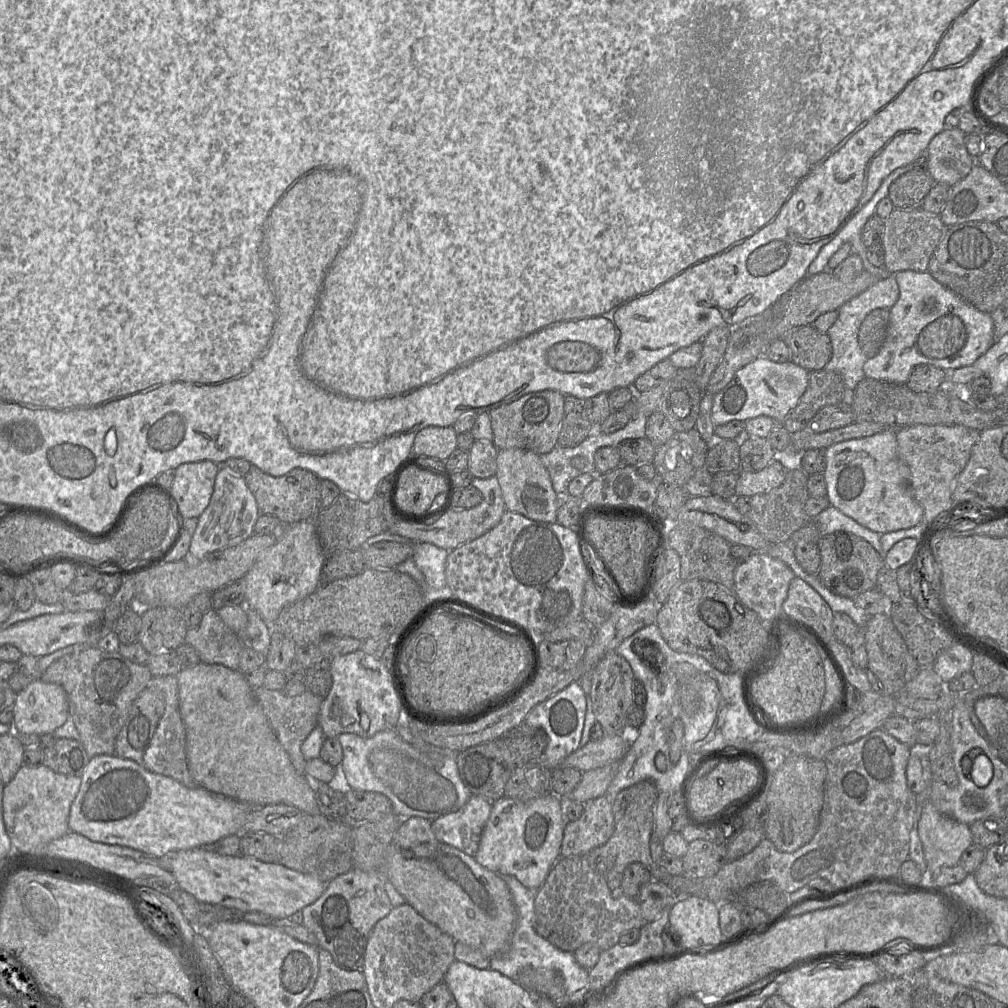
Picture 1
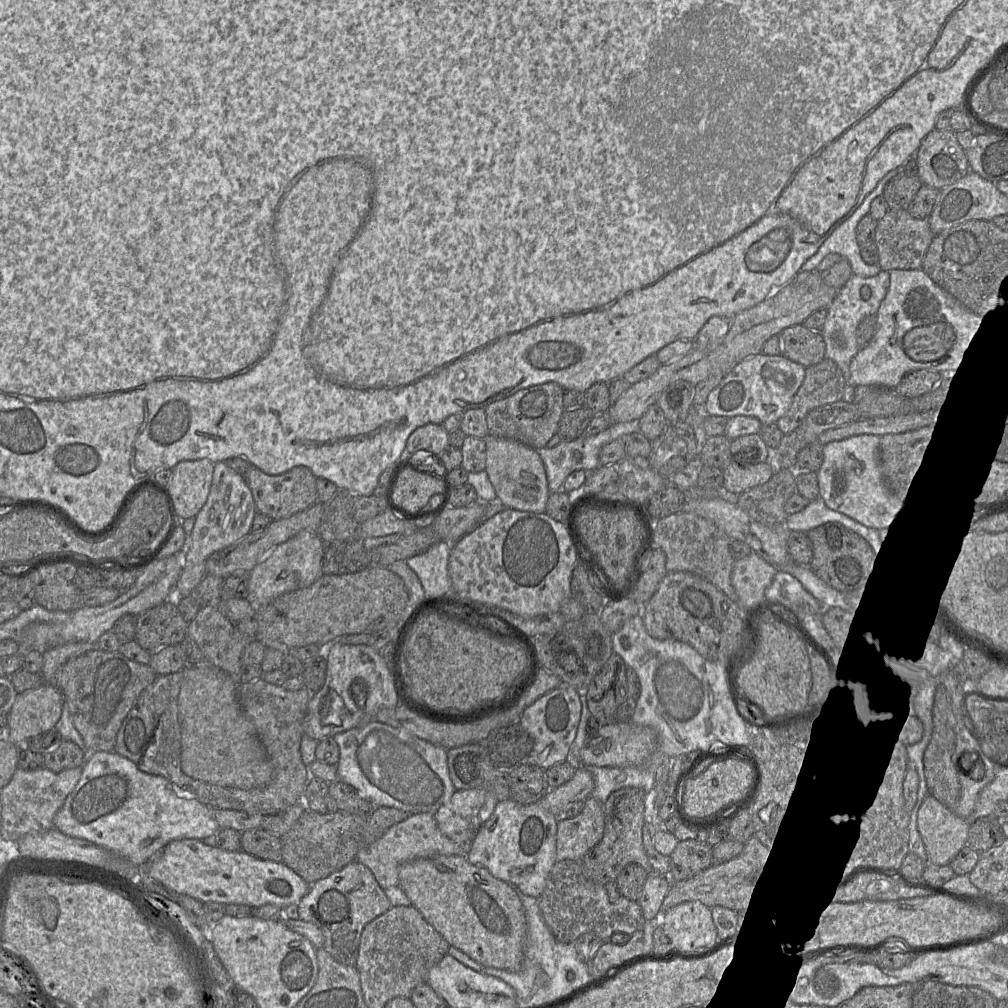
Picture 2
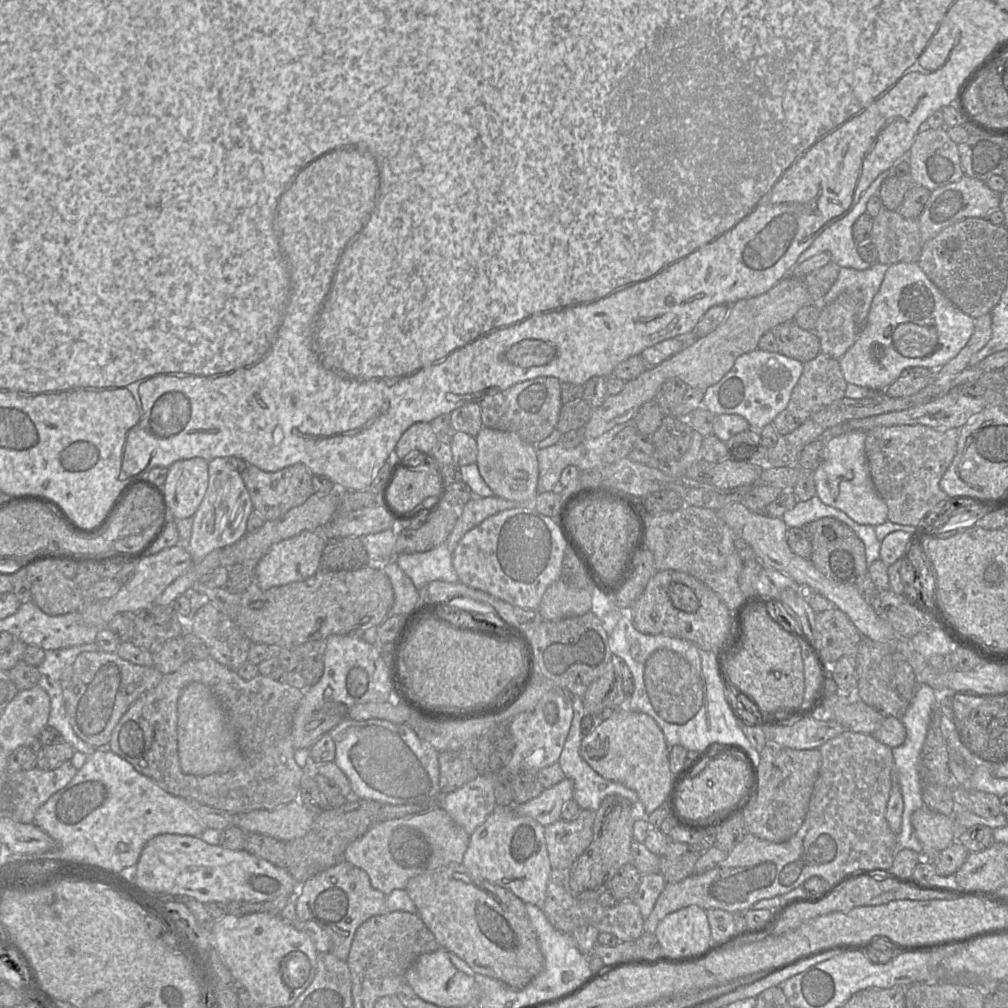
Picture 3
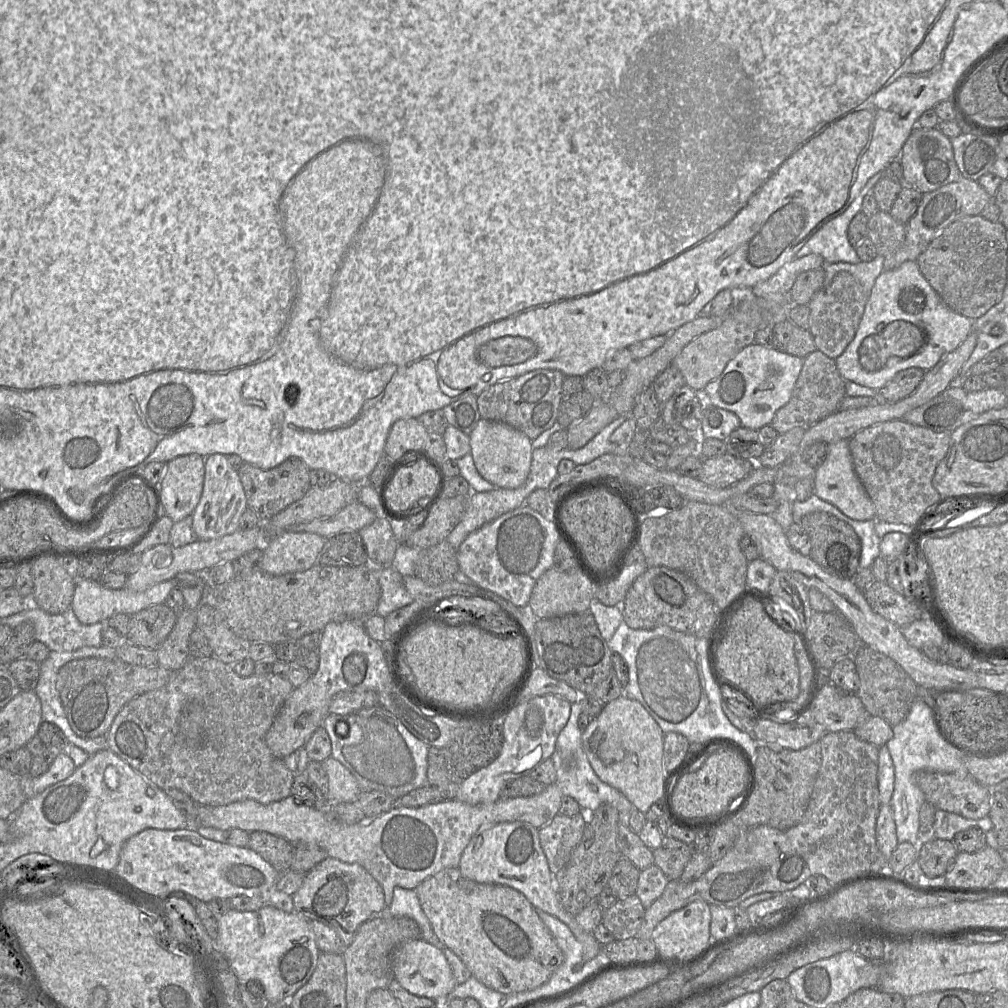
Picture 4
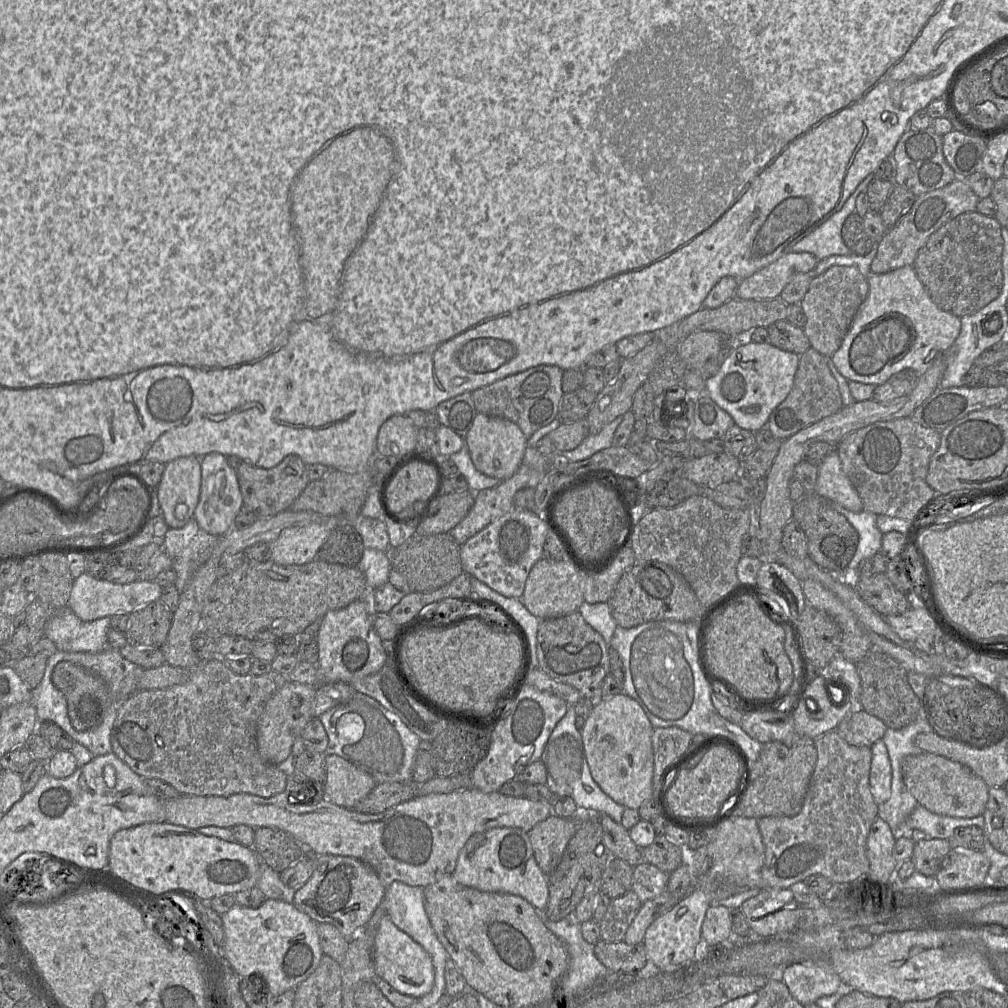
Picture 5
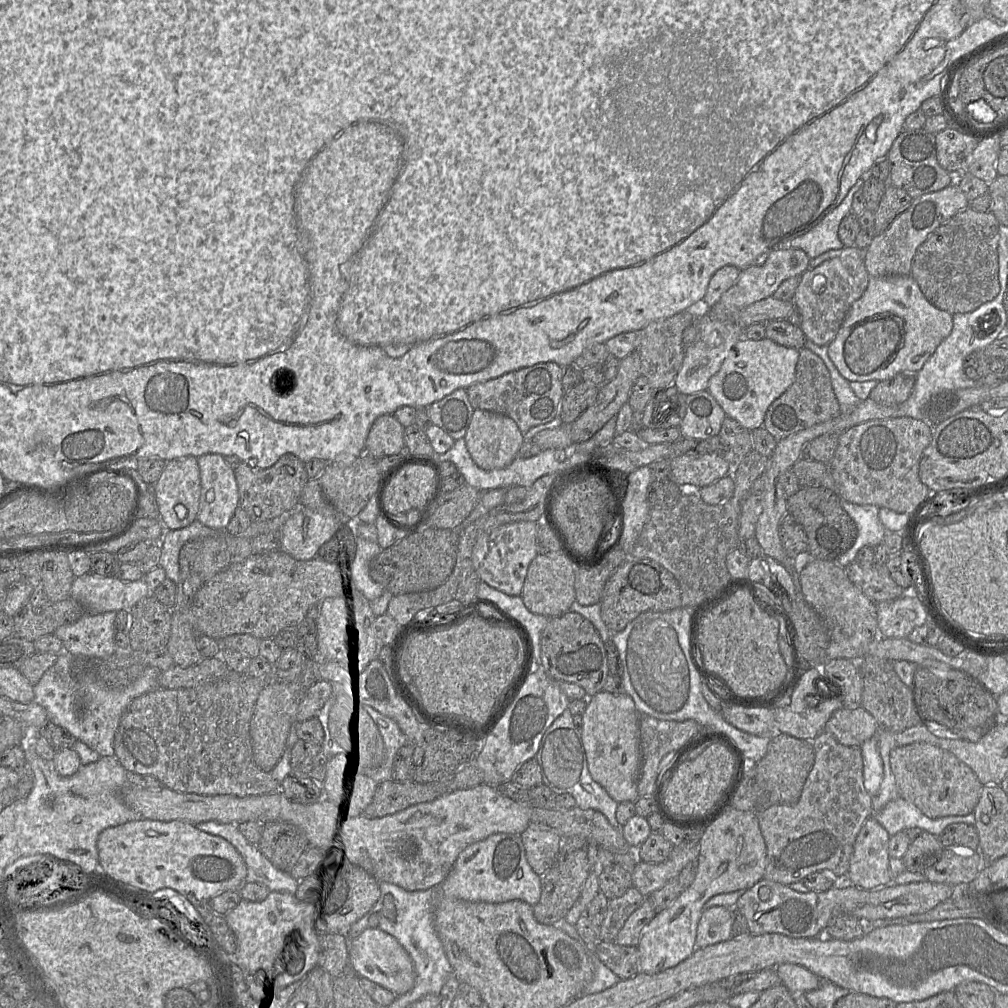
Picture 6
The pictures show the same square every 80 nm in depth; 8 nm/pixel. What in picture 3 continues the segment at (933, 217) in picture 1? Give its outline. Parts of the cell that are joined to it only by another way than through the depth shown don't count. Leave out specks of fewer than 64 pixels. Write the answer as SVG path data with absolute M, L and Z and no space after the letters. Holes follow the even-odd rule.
M885 207L873 218L871 240L878 251L878 262L887 266L900 262L917 263L923 247L918 220L904 218Z

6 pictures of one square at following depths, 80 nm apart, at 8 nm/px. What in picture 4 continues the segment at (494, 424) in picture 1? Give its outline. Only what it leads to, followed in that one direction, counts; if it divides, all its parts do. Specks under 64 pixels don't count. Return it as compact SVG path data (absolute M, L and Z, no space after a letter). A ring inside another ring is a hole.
M537 369L498 382L477 396L480 415L487 420L506 423L534 440L550 429L558 419L563 402L564 377L559 370Z

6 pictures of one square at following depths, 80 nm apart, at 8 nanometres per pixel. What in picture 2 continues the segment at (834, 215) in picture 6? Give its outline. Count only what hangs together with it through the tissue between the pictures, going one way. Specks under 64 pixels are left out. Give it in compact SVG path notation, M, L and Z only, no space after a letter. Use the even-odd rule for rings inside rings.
M894 169L889 171L870 192L855 210L855 212L842 224L840 224L830 236L820 245L814 255L812 255L802 266L802 271L817 270L818 265L829 253L837 253L842 259L846 259L855 275L861 277L872 277L877 275L882 269L880 265L867 264L860 255L860 246L856 240L856 227L858 222L869 214L872 201L883 195L886 184L899 171Z

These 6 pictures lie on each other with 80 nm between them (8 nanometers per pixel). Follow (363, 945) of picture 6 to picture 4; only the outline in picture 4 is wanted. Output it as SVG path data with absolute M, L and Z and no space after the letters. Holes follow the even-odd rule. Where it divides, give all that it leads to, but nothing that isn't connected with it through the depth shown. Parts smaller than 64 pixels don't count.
M422 939L408 940L397 946L391 954L394 980L415 996L436 1001L436 1006L457 986L444 952Z

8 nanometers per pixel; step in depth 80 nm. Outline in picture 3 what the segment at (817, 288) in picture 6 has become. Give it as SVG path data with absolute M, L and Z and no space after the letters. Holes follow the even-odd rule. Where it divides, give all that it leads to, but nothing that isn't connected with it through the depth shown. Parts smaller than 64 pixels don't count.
M847 293L839 295L833 302L821 307L814 333L820 340L822 353L833 359L839 360L855 343L858 337L856 313L856 302L852 296Z

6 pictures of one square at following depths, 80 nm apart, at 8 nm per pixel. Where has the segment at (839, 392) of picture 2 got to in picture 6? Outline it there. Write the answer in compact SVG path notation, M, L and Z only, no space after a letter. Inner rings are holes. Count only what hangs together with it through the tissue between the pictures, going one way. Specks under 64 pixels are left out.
M803 348L799 350L794 382L768 407L763 427L776 441L780 441L813 425L836 418L840 413L827 367L818 355Z

